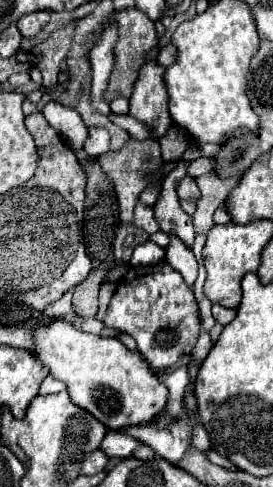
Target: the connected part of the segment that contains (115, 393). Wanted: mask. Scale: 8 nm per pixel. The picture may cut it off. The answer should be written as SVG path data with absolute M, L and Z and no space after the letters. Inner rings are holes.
M41 318L33 332L33 356L49 368L51 376L67 384L71 402L91 412L111 430L153 420L167 400L167 388L139 352L129 352L117 338L87 334L69 318Z

